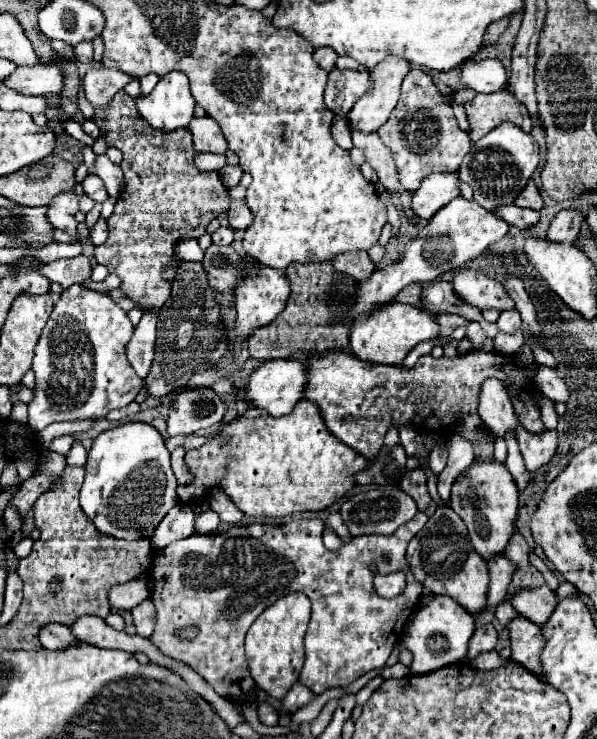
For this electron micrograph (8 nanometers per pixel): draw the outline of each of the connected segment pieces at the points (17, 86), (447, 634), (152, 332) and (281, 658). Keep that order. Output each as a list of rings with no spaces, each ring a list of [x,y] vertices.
[[[55,64],[17,66],[3,82],[7,88],[25,96],[55,96],[63,88],[63,74]]]
[[[435,596],[429,604],[421,606],[413,614],[403,634],[403,642],[413,654],[413,662],[409,666],[411,674],[427,674],[443,666],[463,662],[467,656],[467,642],[473,630],[475,630],[475,620],[467,610],[463,610],[463,606],[459,606],[453,598]]]
[[[151,310],[145,312],[127,344],[127,360],[141,378],[147,378],[151,362],[155,358],[155,340],[157,340],[155,324],[157,324],[157,314]]]
[[[291,592],[279,598],[275,606],[269,606],[249,628],[245,638],[245,656],[249,662],[251,678],[257,688],[265,690],[271,698],[283,698],[289,688],[299,680],[303,668],[303,638],[311,616],[311,600],[303,592]]]

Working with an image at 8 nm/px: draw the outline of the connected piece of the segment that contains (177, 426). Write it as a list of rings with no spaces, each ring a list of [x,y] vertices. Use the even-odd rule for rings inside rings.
[[[211,388],[185,390],[175,394],[169,410],[167,434],[189,436],[201,428],[209,428],[223,420],[227,406]]]

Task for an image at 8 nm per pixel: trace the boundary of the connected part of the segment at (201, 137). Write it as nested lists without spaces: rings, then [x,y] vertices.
[[[209,116],[193,118],[191,126],[187,126],[187,128],[191,128],[195,152],[221,154],[227,150],[227,140],[223,138],[223,132],[213,118],[209,118]]]

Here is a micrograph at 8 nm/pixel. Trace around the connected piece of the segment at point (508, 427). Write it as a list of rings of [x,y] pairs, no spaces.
[[[485,380],[479,394],[479,416],[497,438],[505,438],[505,434],[515,434],[519,426],[509,394],[499,380]]]

